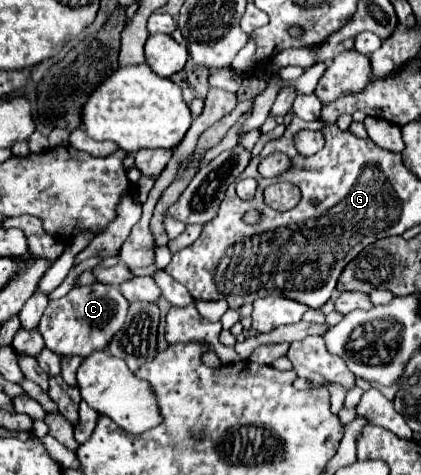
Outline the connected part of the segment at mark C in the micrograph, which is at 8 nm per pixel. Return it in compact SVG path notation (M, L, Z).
M103 283L81 285L81 287L73 287L65 297L49 301L37 329L43 335L45 345L57 355L87 357L89 353L107 347L111 337L123 327L127 309L129 309L129 301L121 295L117 287Z

